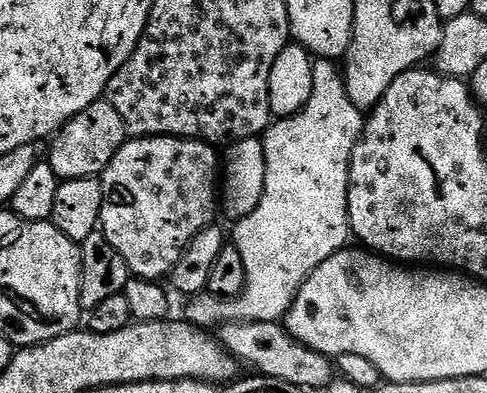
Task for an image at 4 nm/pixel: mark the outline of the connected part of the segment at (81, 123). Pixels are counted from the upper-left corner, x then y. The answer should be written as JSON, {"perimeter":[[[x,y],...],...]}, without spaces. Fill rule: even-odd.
{"perimeter":[[[99,99],[58,130],[52,141],[54,146],[48,149],[48,164],[62,181],[98,177],[106,170],[108,163],[112,163],[116,151],[120,151],[127,139],[126,124],[124,119],[120,119],[120,111],[116,111],[109,101]]]}

